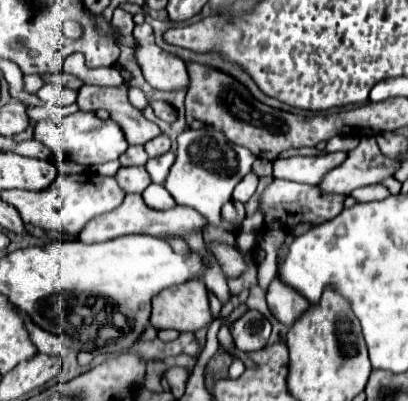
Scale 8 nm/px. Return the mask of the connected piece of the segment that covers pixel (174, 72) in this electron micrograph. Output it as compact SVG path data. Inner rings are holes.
M148 23L134 25L134 37L138 39L136 59L144 71L146 81L152 87L162 91L176 91L188 87L186 65L154 43L154 33Z

